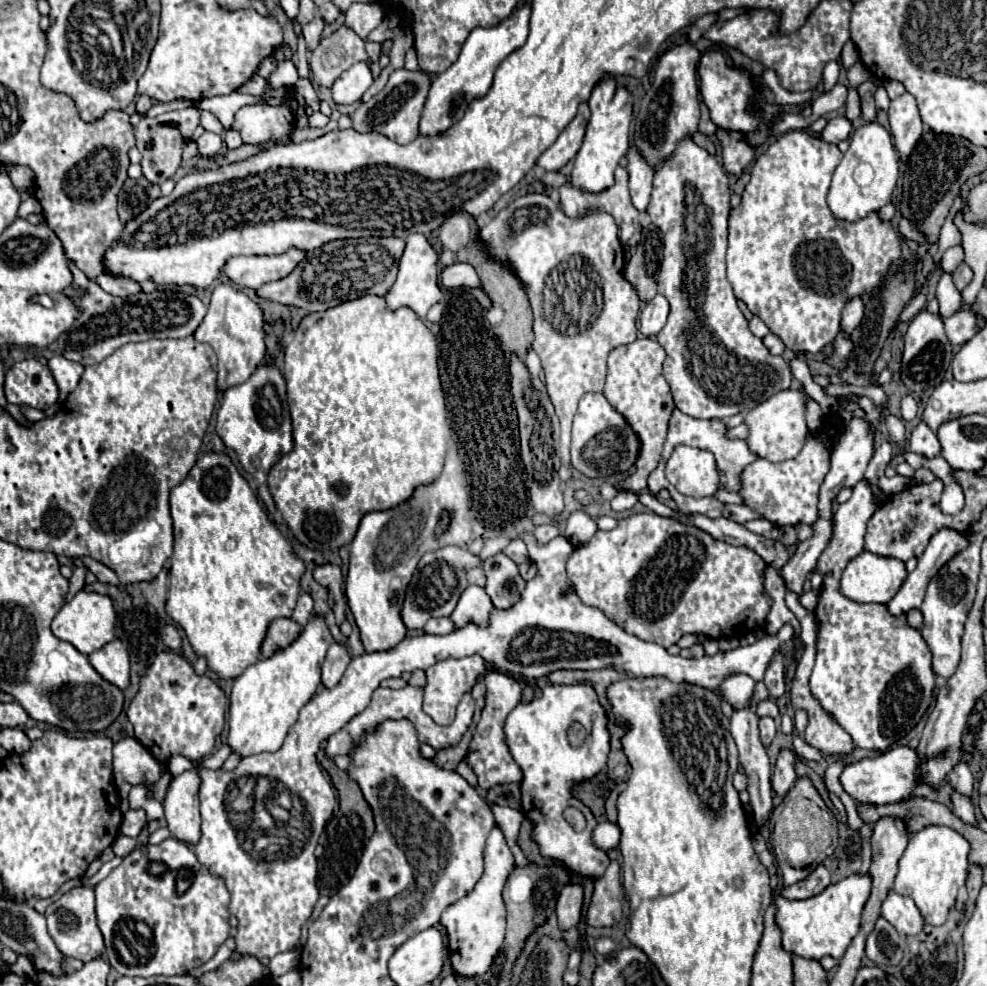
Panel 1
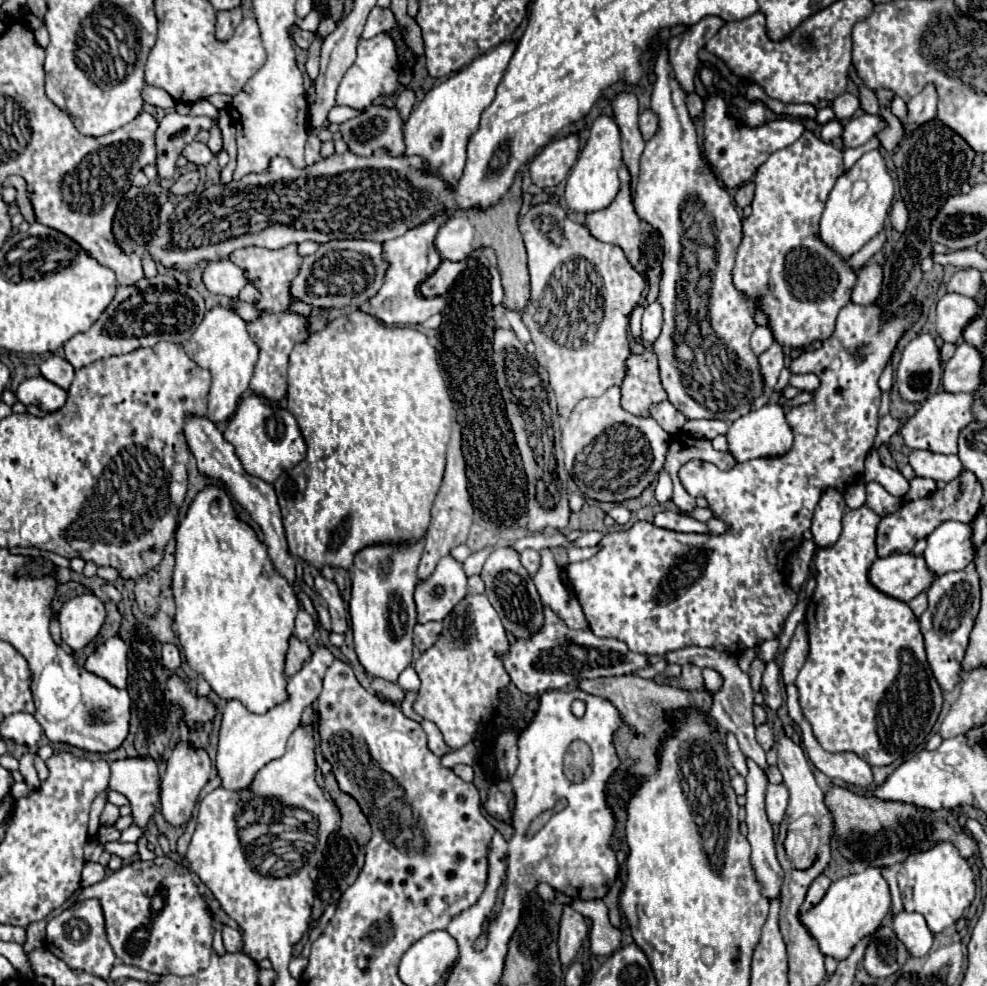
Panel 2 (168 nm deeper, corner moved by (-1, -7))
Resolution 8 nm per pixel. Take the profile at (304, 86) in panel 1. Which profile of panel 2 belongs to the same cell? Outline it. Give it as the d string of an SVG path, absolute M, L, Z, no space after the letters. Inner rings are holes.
M234 8L234 10L228 10L228 12L218 12L218 22L216 22L216 38L220 42L226 42L236 26L242 22L242 8Z

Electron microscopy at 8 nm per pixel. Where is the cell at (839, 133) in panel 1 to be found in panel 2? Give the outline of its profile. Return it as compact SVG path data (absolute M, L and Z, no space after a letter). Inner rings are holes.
M862 114L844 124L842 140L846 148L856 148L866 144L870 138L874 138L878 132L886 128L886 120L878 114Z

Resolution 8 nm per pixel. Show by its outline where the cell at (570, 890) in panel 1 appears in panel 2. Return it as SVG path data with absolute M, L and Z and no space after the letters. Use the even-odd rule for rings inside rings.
M564 906L564 914L560 920L560 938L558 938L562 966L572 964L586 934L588 934L588 926L584 922L584 916L578 914L572 906Z

